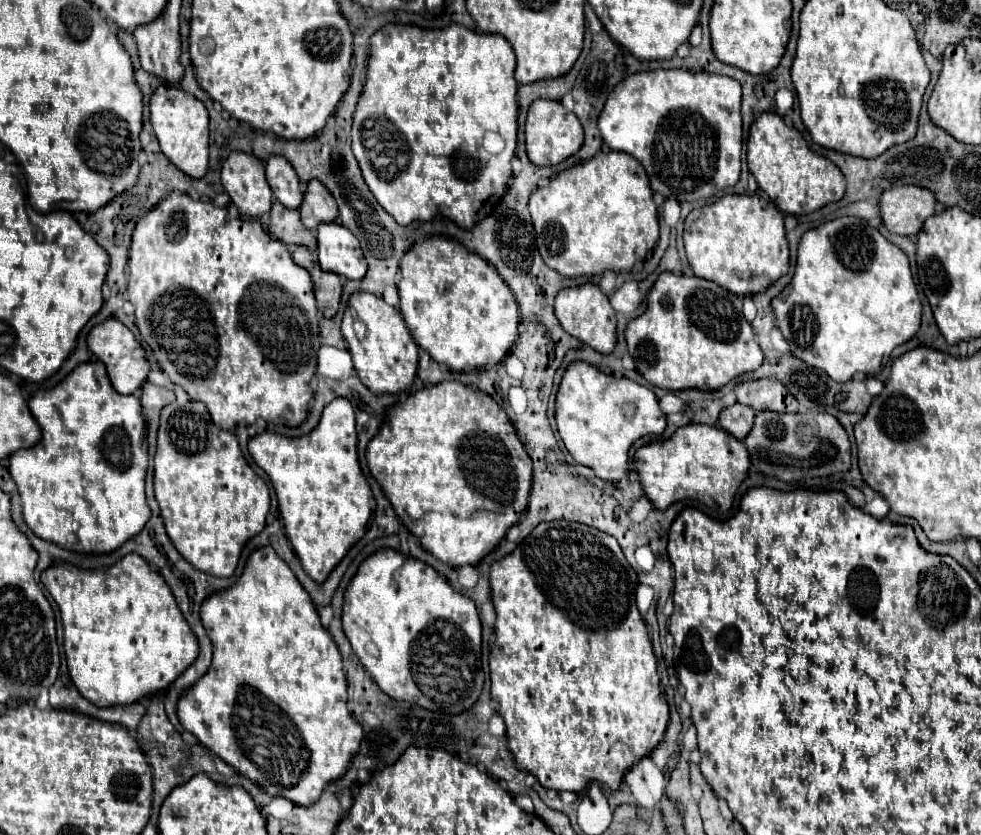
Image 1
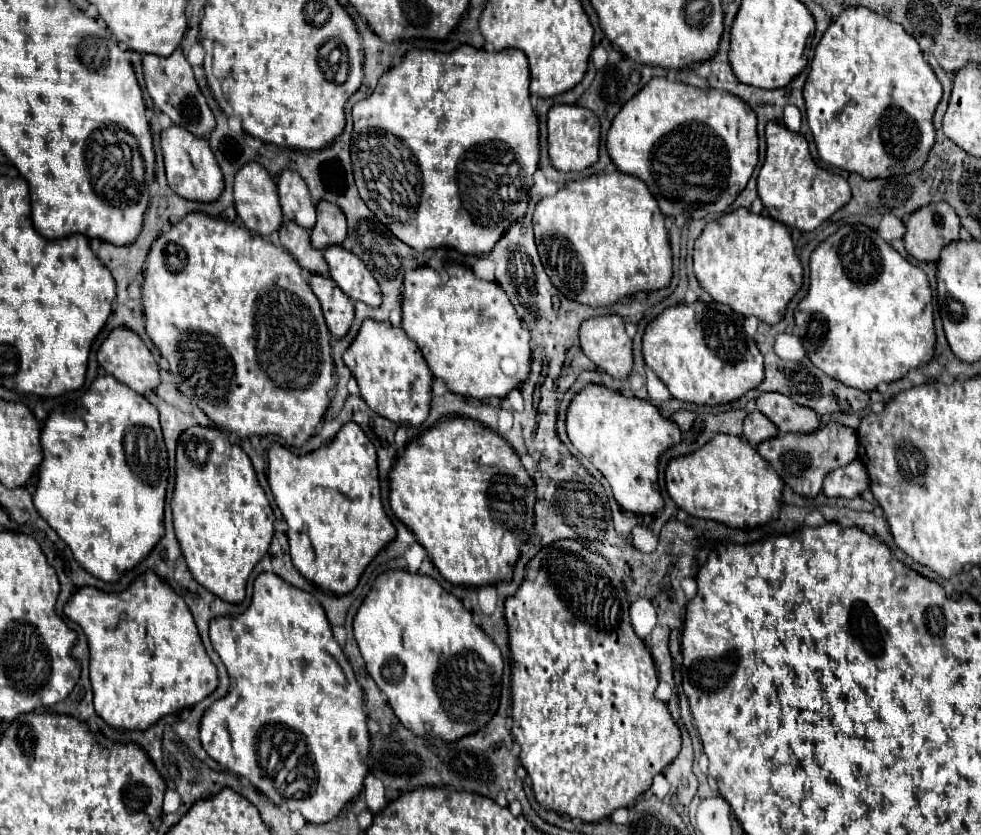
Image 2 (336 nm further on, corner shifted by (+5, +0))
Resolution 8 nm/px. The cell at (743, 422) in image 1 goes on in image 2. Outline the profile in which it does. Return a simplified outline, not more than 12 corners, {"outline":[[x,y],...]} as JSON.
{"outline":[[761,411],[743,421],[743,437],[753,447],[777,433]]}

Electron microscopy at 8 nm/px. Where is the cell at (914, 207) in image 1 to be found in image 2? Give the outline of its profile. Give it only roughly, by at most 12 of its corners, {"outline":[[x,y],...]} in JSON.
{"outline":[[947,203],[919,207],[905,221],[905,249],[935,261],[959,239]]}

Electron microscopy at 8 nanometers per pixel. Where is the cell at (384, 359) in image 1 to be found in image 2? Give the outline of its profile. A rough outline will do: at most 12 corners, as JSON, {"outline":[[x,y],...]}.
{"outline":[[365,319],[343,361],[375,413],[421,425],[433,375],[401,327]]}

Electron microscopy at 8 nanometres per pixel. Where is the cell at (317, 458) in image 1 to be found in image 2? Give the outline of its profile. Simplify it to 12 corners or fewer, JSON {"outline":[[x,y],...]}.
{"outline":[[355,421],[267,481],[293,565],[353,591],[395,539]]}

